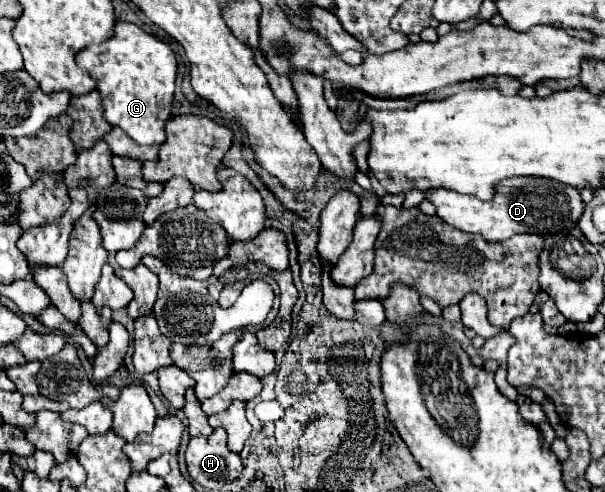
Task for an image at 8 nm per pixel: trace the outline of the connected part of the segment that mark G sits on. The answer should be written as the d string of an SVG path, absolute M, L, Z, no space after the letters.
M117 22L111 40L87 46L77 52L75 60L97 80L107 122L123 128L137 144L161 146L165 142L165 122L171 118L177 76L177 58L167 44L149 36L135 24Z

